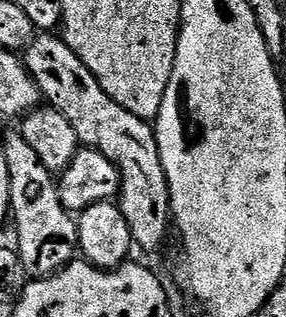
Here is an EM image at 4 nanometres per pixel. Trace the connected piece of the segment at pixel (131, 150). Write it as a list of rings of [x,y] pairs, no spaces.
[[[35,35],[24,49],[24,63],[41,90],[43,101],[72,122],[79,145],[96,149],[118,167],[122,185],[118,188],[116,203],[128,222],[134,244],[146,252],[156,251],[165,242],[166,235],[169,232],[171,235],[172,217],[170,183],[160,162],[154,124],[132,114],[132,110],[124,110],[120,102],[108,98],[88,66],[84,66],[66,41],[57,35]]]

